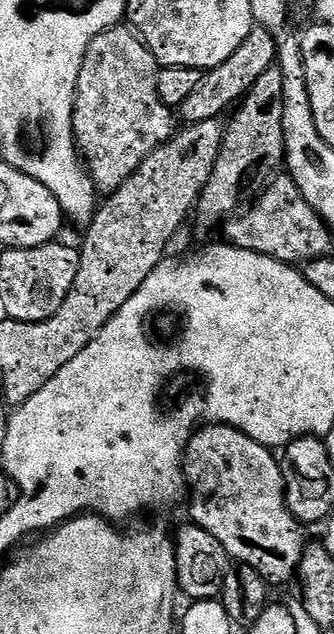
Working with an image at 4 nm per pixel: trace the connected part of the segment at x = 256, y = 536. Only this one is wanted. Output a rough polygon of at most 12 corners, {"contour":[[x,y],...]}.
{"contour":[[205,425],[183,470],[192,522],[270,584],[306,528],[286,472],[235,427]]}

